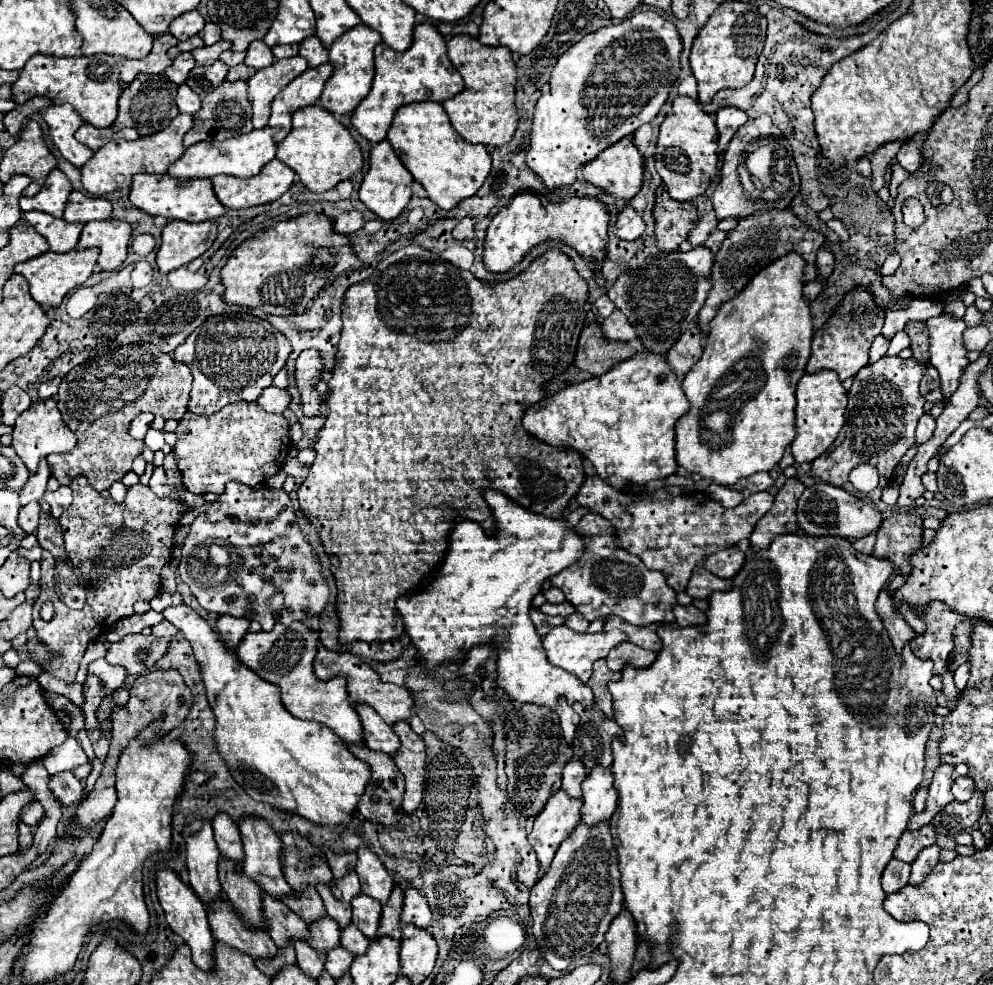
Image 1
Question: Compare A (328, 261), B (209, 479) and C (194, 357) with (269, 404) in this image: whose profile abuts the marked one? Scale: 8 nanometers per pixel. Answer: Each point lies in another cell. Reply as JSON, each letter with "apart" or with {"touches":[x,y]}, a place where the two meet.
{"A":"apart","B":{"touches":[267,410]},"C":{"touches":[261,391]}}

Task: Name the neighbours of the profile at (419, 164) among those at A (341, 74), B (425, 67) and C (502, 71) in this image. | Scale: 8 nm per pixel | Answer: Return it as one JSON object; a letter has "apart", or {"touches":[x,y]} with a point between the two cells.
{"A":"apart","B":{"touches":[407,104]},"C":{"touches":[456,130]}}

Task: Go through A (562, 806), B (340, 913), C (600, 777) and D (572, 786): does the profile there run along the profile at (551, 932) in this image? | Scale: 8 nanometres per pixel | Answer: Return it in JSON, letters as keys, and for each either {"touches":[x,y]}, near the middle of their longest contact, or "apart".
{"A":{"touches":[558,847]},"B":"apart","C":{"touches":[594,823]},"D":"apart"}

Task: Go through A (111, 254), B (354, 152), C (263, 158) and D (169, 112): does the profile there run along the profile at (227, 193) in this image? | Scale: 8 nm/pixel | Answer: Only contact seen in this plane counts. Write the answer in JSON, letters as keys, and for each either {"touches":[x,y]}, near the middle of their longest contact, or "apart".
{"A":"apart","B":{"touches":[287,165]},"C":{"touches":[243,177]},"D":"apart"}

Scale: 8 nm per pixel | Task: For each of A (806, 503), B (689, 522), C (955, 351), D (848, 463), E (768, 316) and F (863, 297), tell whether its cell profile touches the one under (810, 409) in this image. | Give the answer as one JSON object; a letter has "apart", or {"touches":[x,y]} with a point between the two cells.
{"A":"apart","B":"apart","C":"apart","D":{"touches":[838,431]},"E":{"touches":[795,408]},"F":{"touches":[826,369]}}

